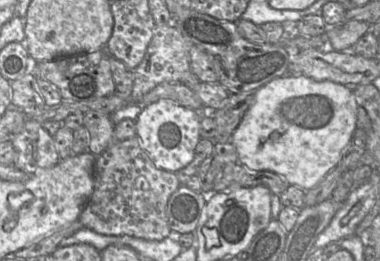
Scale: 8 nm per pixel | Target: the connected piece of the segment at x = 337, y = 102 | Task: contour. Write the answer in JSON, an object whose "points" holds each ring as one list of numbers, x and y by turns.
{"points":[[286,74,275,78,266,85,257,89,248,110,233,133,233,142,237,150,239,162,247,169,254,171,271,171,278,176,283,176,289,185,295,185,306,190,315,187,324,176,333,169,342,159,343,150,349,144,356,127,357,104,353,88,332,81,316,81,303,75]]}

